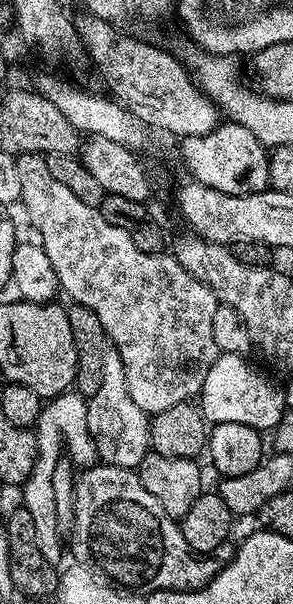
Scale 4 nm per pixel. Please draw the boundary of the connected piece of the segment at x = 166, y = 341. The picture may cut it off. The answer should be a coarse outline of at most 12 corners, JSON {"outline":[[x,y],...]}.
{"outline":[[18,155],[62,293],[101,320],[129,396],[191,402],[215,294]]}

